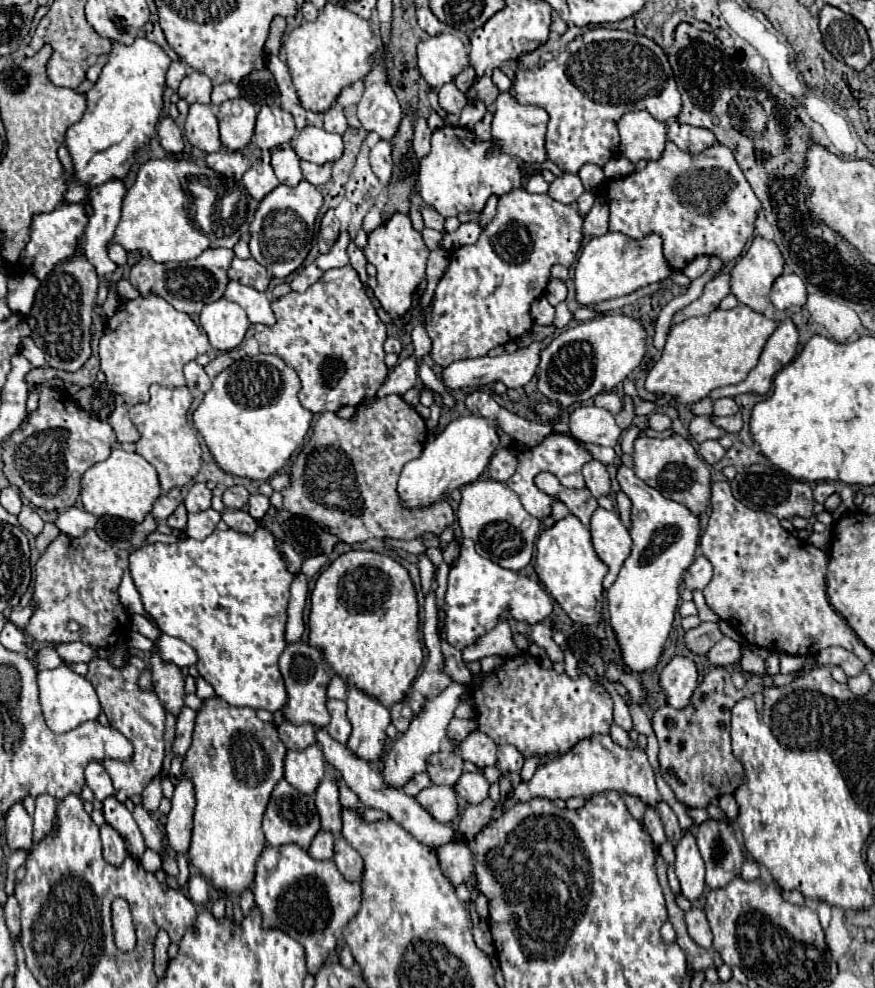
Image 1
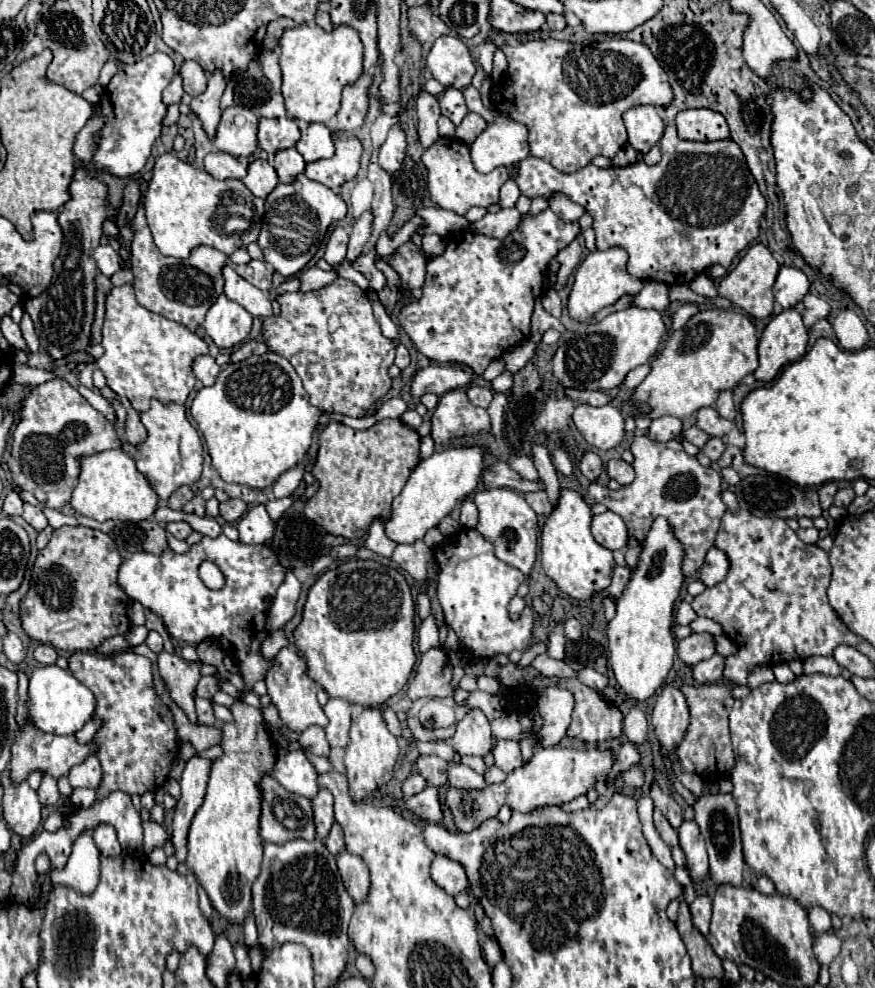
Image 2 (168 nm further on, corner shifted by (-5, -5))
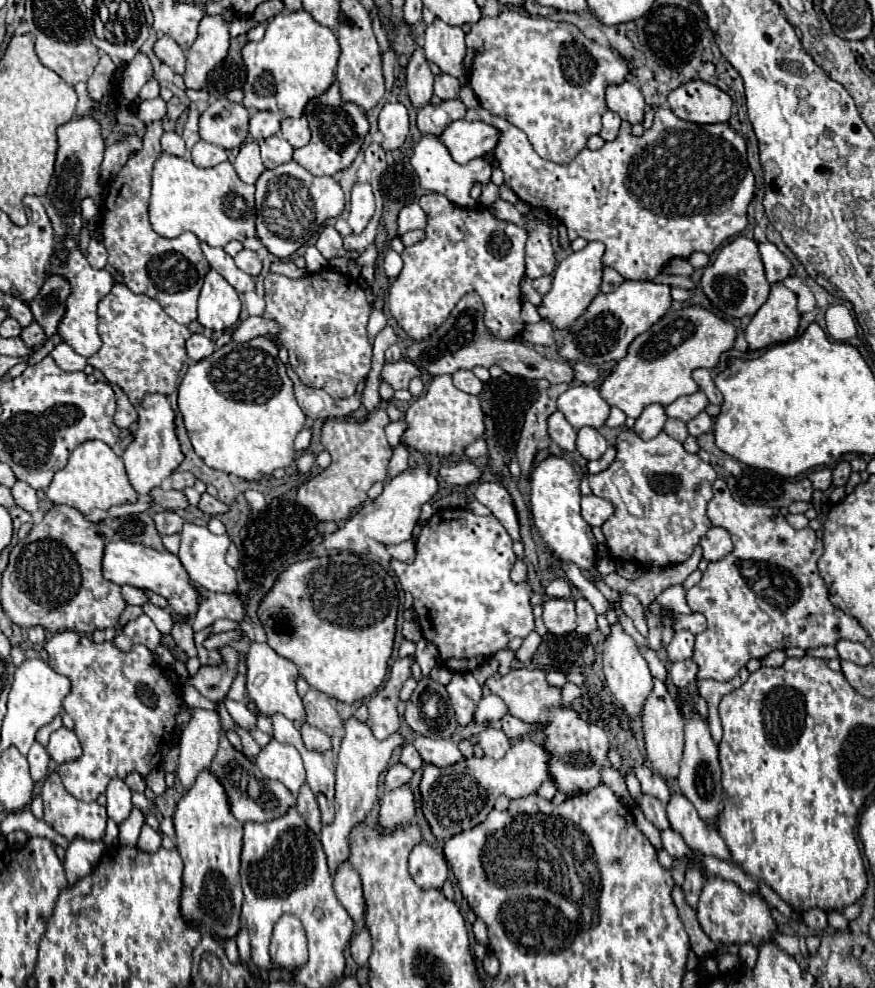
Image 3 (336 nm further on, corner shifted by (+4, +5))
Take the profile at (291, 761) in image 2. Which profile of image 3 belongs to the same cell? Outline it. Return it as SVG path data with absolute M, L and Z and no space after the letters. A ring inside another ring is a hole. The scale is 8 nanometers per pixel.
M272 738L264 748L260 748L254 762L268 780L284 784L290 792L298 792L306 782L302 758L290 744L280 744Z

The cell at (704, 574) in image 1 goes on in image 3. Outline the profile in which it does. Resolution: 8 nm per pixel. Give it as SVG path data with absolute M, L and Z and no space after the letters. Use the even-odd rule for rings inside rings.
M712 526L706 536L702 538L702 548L704 548L704 558L708 562L716 562L720 558L724 558L730 550L732 550L732 540L726 528L720 526Z

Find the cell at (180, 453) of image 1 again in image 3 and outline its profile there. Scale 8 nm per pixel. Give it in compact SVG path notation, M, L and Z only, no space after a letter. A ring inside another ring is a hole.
M146 394L142 404L138 406L138 428L134 432L132 444L122 454L122 462L126 466L126 474L128 474L132 488L140 496L146 496L154 486L160 486L162 480L166 476L170 476L184 460L184 454L180 450L180 444L176 438L174 416L176 414L174 414L172 406L168 404L166 396L162 396L162 394Z

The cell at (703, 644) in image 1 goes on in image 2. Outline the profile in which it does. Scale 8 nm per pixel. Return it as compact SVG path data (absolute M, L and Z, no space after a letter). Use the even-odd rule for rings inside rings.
M691 634L679 640L677 652L685 664L695 666L697 662L707 660L715 654L715 640L711 634Z

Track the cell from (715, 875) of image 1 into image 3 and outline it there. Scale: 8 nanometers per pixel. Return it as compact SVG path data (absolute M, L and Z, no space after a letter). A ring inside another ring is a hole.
M692 706L692 714L684 716L684 730L686 730L686 746L684 756L680 764L680 776L678 784L684 792L684 796L696 806L698 814L716 826L716 818L722 810L722 770L718 760L718 744L712 740L708 720L698 716L698 712Z

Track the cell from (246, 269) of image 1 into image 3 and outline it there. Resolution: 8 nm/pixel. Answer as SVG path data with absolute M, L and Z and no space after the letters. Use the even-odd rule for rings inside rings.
M246 248L234 256L234 262L240 270L244 270L246 274L252 274L252 276L258 276L262 270L262 262L260 262L258 254L252 250L246 250Z

